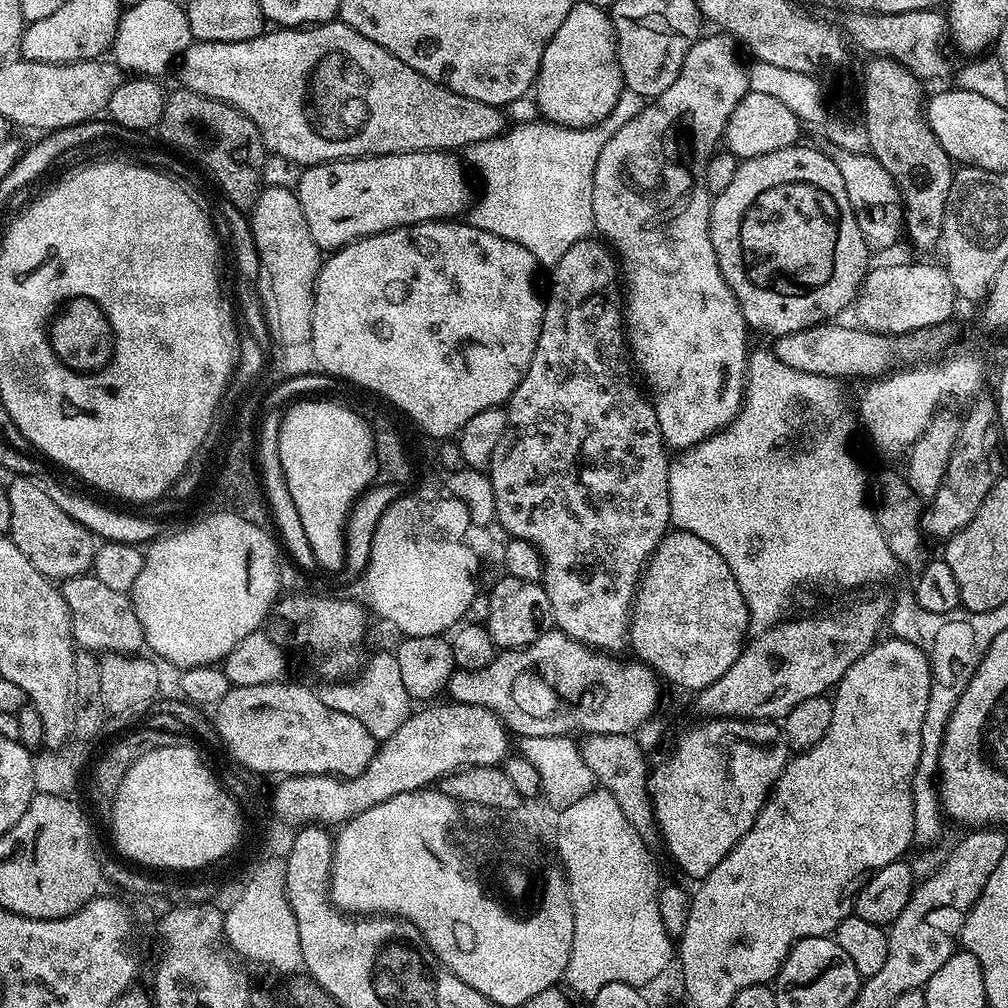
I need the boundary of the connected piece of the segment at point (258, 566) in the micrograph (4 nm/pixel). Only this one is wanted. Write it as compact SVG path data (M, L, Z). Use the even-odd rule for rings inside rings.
M228 510L216 512L173 536L165 535L147 545L142 574L138 574L138 582L134 582L130 599L144 631L145 643L149 649L152 647L157 652L155 655L161 661L169 660L170 663L177 664L177 669L180 670L203 664L215 665L223 661L239 640L263 625L260 623L263 622L264 615L271 608L273 611L281 595L281 553L273 533L268 531L267 527L254 525L237 516L235 511Z

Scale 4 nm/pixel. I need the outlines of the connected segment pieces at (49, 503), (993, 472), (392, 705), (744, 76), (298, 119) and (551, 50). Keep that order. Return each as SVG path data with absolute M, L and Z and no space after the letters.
M16 478L6 488L10 498L10 535L14 546L30 558L30 566L53 582L63 582L83 576L92 567L98 547L93 532L66 514L51 499L43 483L35 484L31 478Z
M975 401L971 410L960 423L958 437L951 450L950 460L947 463L945 477L938 486L938 492L930 501L932 511L925 509L920 517L920 531L925 537L941 538L947 540L958 530L965 528L978 507L985 501L986 494L990 492L1000 477L999 470L995 468L996 462L992 454L1000 435L995 422L997 421L996 406L993 401Z
M389 649L388 651L382 650L373 657L371 655L365 668L354 679L326 684L326 687L317 691L317 696L321 698L322 702L329 708L358 718L358 720L370 730L372 736L375 737L378 742L386 741L392 737L394 731L398 730L398 727L402 726L402 723L411 716L414 706L409 691L406 690L406 686L403 683L398 658L395 653Z
M727 34L715 35L701 35L699 39L693 42L682 62L682 70L678 74L678 78L661 96L655 97L654 102L645 106L642 114L638 114L638 118L630 118L630 122L626 122L626 126L622 126L612 135L610 142L606 142L606 146L602 146L602 154L598 154L598 166L594 170L594 218L592 222L595 231L601 232L599 235L611 245L615 255L621 261L623 261L622 259L625 260L625 264L622 264L622 280L626 285L626 343L634 357L635 367L638 369L642 380L642 375L644 375L645 381L643 380L643 383L646 388L646 383L648 383L649 389L647 388L647 391L650 393L652 407L656 409L658 426L665 445L669 449L680 448L679 450L689 450L696 447L709 436L715 436L728 427L735 420L744 401L750 351L750 343L748 344L749 326L744 321L740 303L730 290L730 286L718 266L718 258L714 254L714 242L710 242L708 227L710 226L710 210L714 197L704 181L708 160L712 157L712 153L717 151L718 145L721 143L726 122L730 118L730 114L734 114L734 106L738 106L738 102L742 102L744 95L749 92L748 68L744 64L743 66L740 65L740 60L736 57L737 45L732 37Z
M325 22L315 26L280 26L275 30L266 30L261 36L253 40L242 42L206 42L197 40L188 45L182 59L179 61L180 76L183 87L191 92L209 96L215 100L222 100L226 104L233 104L242 114L249 116L258 126L260 137L264 139L264 147L269 153L277 152L282 158L290 158L302 166L323 164L329 160L346 160L362 156L389 156L399 152L439 152L441 150L467 149L474 142L486 142L490 138L500 135L505 131L504 116L495 104L478 102L474 98L466 98L462 94L454 94L454 90L435 84L430 78L420 76L402 58L394 58L390 50L378 46L378 42L370 42L358 30L343 22Z
M577 2L566 14L562 26L554 30L554 38L546 46L540 63L540 74L534 85L536 104L545 121L561 124L567 128L591 128L600 123L614 110L618 102L618 94L623 92L624 75L620 69L620 59L616 53L616 33L612 31L609 13L595 4L595 2Z

